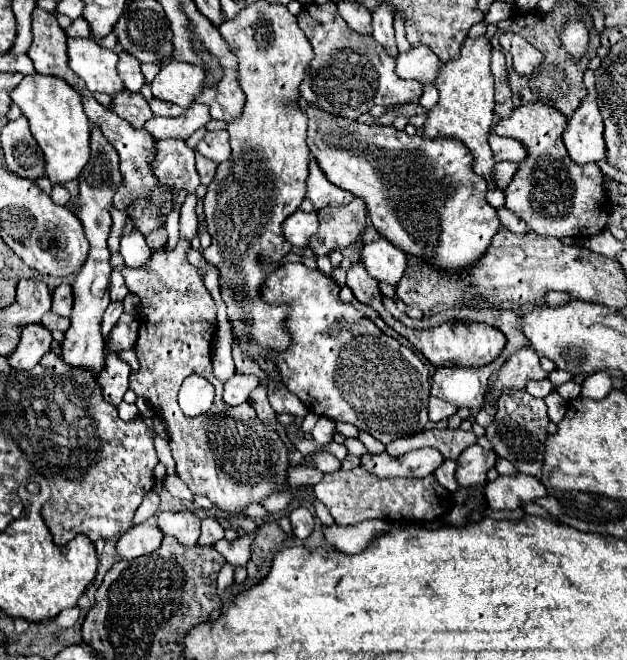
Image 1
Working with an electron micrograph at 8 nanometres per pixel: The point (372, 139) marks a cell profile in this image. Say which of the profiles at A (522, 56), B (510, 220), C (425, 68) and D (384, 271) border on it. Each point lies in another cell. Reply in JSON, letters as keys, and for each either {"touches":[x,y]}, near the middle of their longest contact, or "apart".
{"A":"apart","B":{"touches":[498,217]},"C":"apart","D":{"touches":[394,245]}}

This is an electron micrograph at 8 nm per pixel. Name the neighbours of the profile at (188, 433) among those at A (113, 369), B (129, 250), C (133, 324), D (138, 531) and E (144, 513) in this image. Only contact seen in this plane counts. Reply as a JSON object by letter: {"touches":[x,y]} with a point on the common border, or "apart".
{"A":{"touches":[128,379]},"B":{"touches":[141,268]},"C":{"touches":[138,331]},"D":"apart","E":"apart"}

